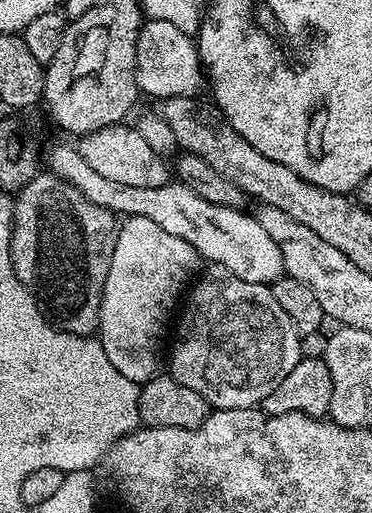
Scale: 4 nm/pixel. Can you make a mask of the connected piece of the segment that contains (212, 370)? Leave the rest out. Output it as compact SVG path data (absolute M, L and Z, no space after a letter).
M210 265L208 271L210 273L204 274L205 272L203 272L189 286L188 292L184 297L184 304L177 314L176 328L172 333L174 350L171 353L169 350L168 353L168 365L170 361L168 373L169 376L176 379L176 383L184 383L184 387L192 387L192 391L196 391L196 395L203 397L214 409L253 409L261 406L262 400L272 391L276 391L280 379L284 379L284 375L288 375L288 371L292 371L292 367L296 367L296 363L302 360L304 356L304 350L302 350L303 338L300 336L298 328L292 323L292 319L288 319L288 315L284 315L284 307L280 307L280 303L276 303L276 295L272 295L270 285L248 283L244 279L232 275L232 271L228 271L223 265Z

